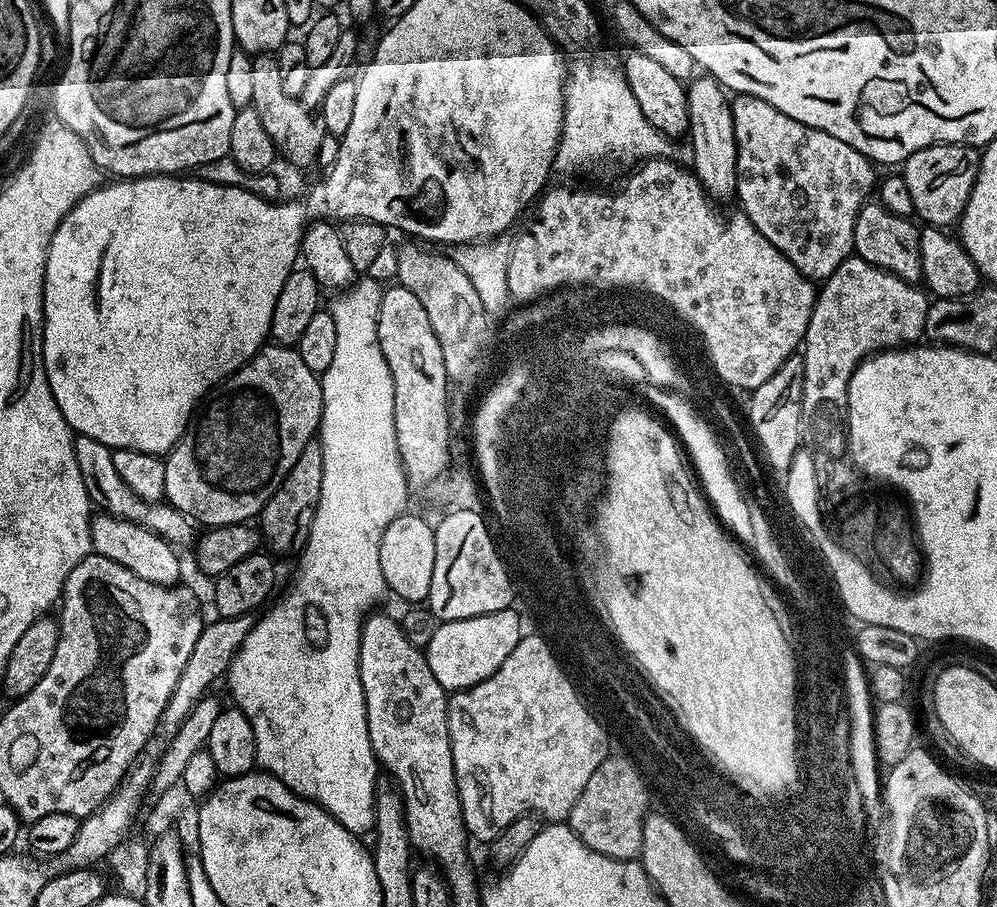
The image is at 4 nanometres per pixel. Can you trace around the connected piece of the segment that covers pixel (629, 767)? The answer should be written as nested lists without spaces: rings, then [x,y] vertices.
[[[612,754],[590,774],[590,782],[586,782],[582,794],[578,794],[578,802],[574,802],[566,823],[590,850],[598,850],[598,854],[606,854],[606,858],[634,860],[642,850],[644,820],[650,814],[648,798],[650,800],[650,788],[633,761]]]

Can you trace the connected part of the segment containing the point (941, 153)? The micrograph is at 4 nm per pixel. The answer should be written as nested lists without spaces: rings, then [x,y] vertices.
[[[931,144],[929,148],[910,154],[910,158],[904,161],[902,175],[906,186],[910,186],[910,198],[914,198],[914,213],[925,220],[925,225],[947,229],[948,224],[955,225],[959,221],[978,178],[980,154],[981,149],[970,144]]]

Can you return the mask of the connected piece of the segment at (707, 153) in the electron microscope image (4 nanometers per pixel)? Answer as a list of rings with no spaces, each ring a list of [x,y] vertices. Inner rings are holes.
[[[707,74],[697,75],[686,89],[689,102],[689,128],[686,136],[694,150],[691,171],[695,172],[698,182],[713,202],[735,201],[738,186],[738,146],[729,93],[723,84]]]

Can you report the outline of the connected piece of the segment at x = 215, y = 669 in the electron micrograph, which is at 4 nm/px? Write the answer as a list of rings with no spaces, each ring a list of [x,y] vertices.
[[[251,615],[247,616],[226,616],[216,618],[205,623],[198,642],[194,642],[194,654],[190,654],[190,662],[182,670],[178,678],[178,686],[174,686],[174,694],[170,694],[170,702],[166,702],[166,710],[162,710],[160,725],[156,728],[156,736],[161,741],[167,742],[182,726],[186,714],[190,714],[193,706],[199,702],[209,691],[208,688],[216,679],[223,677],[236,656],[236,651],[242,646],[246,634],[250,634],[254,620]]]

